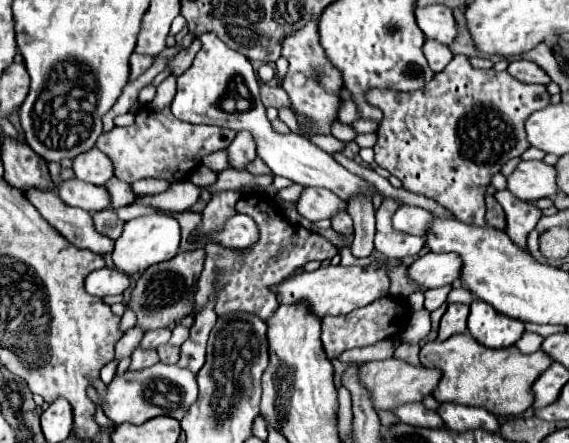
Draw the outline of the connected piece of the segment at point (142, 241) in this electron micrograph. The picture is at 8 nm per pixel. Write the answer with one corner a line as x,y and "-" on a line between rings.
165,214
139,216
139,218
125,222
123,234
115,242
113,262
121,272
131,276
135,272
143,272
151,264
159,264
159,262
165,262
165,260
171,260
173,256
177,256
179,242
181,242
181,228
179,228
179,222
175,218
165,216

